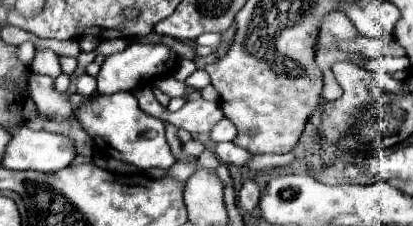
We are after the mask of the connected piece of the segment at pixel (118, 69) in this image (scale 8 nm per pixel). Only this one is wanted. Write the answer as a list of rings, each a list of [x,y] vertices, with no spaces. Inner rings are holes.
[[[134,42],[124,52],[112,54],[104,60],[98,74],[98,94],[116,94],[116,92],[132,92],[142,84],[150,84],[154,80],[154,72],[174,70],[178,64],[176,52],[166,44],[146,44]]]

